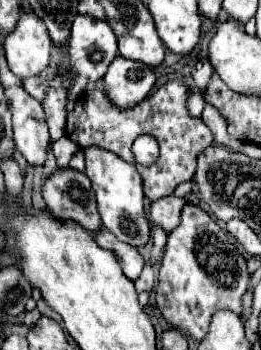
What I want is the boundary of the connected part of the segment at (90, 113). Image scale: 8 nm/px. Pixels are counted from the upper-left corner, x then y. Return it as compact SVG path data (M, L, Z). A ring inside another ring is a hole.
M167 82L159 86L151 96L147 96L140 102L127 110L117 112L111 108L107 96L103 90L87 90L73 106L73 110L67 116L67 138L71 138L81 148L85 146L101 146L109 152L115 152L125 162L135 162L131 154L131 144L139 134L151 134L161 148L159 160L153 166L137 166L137 172L143 180L145 196L153 202L157 198L169 196L173 188L181 182L189 182L197 168L197 154L203 152L207 146L213 144L211 130L201 122L187 114L185 100L187 100L189 88L181 82Z

